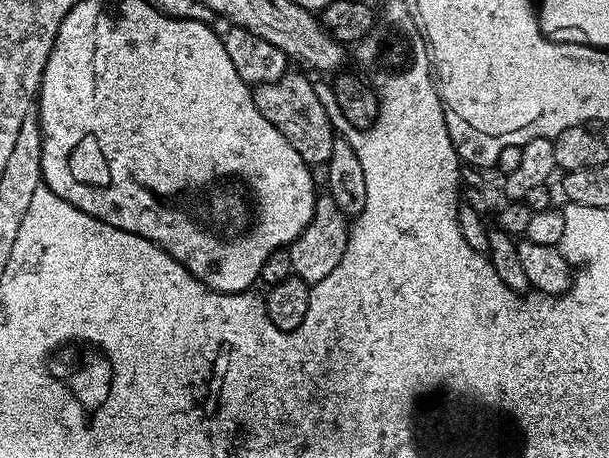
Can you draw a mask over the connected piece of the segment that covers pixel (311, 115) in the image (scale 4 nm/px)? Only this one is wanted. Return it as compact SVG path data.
M286 73L275 81L260 84L253 91L253 100L259 113L263 113L263 117L267 117L267 121L271 121L271 125L275 125L291 145L295 145L295 153L299 153L305 163L325 165L331 157L335 128L328 117L326 100L317 96L312 81L308 79L310 76L305 75Z

